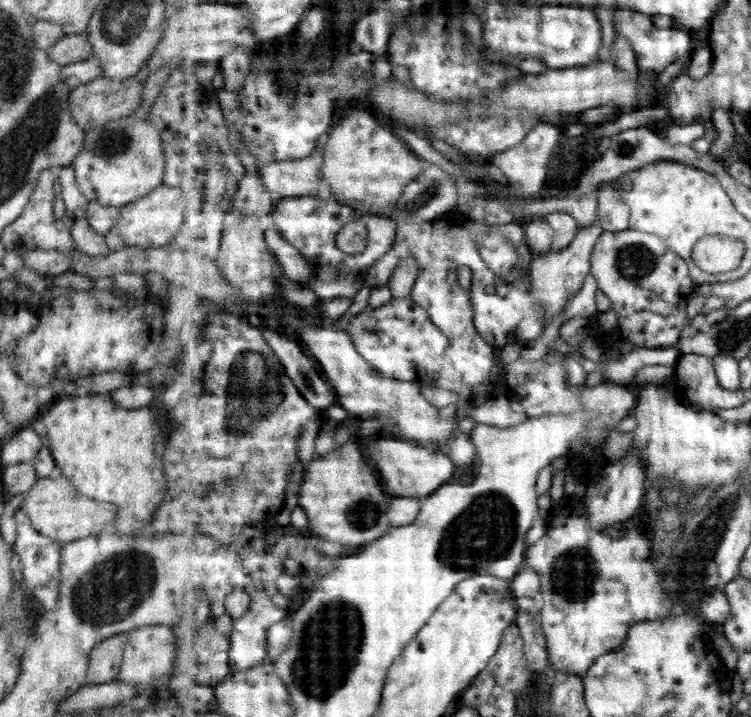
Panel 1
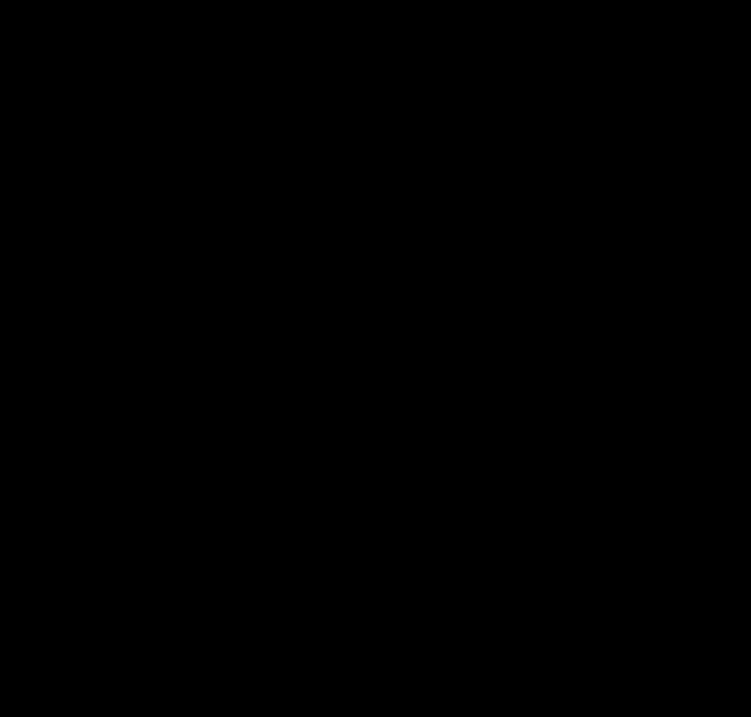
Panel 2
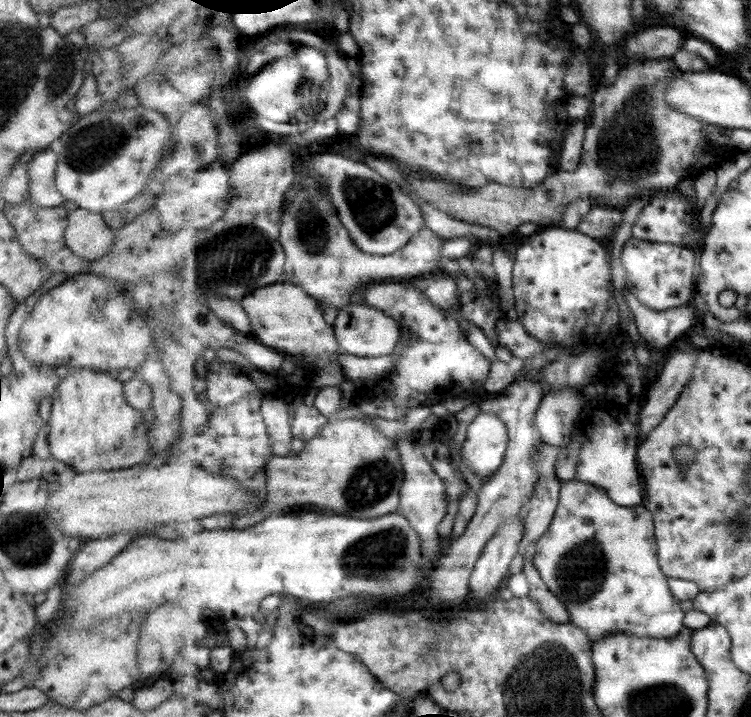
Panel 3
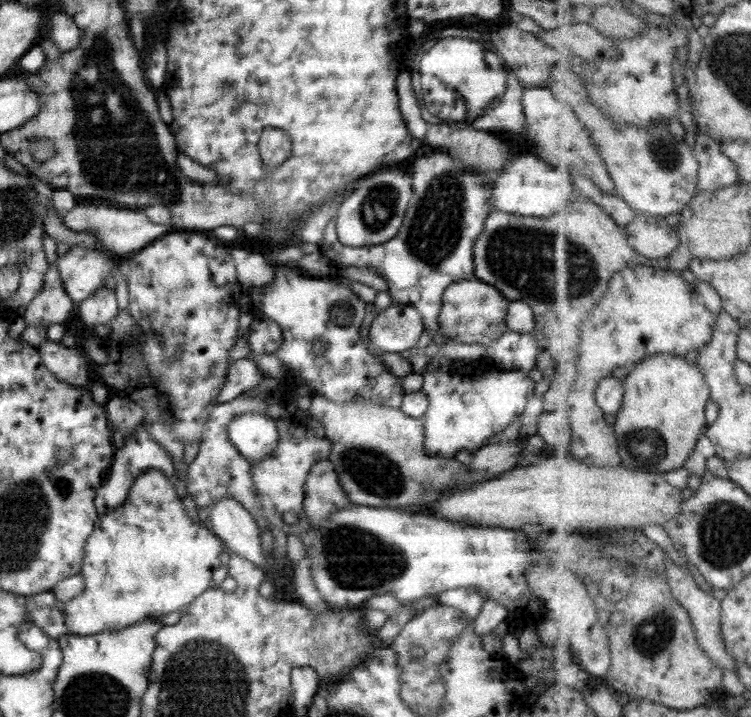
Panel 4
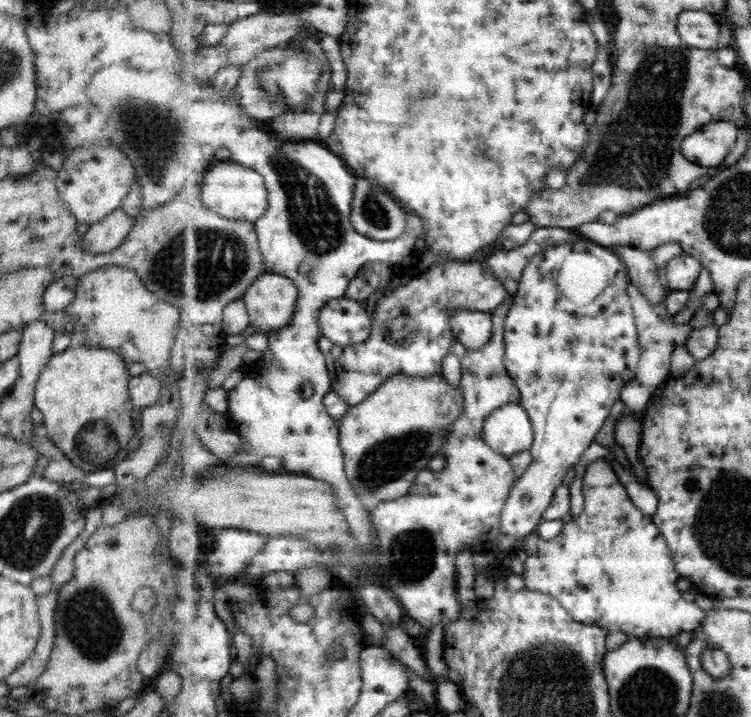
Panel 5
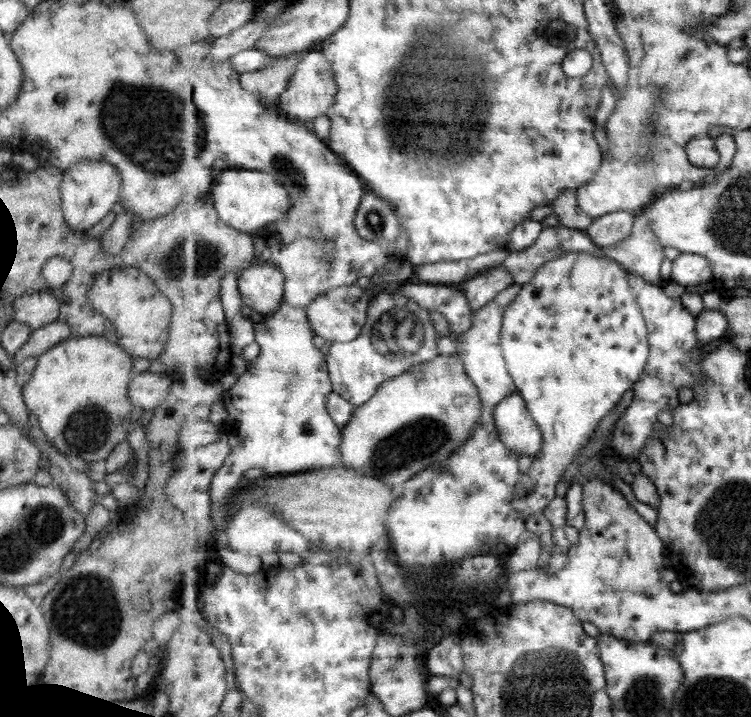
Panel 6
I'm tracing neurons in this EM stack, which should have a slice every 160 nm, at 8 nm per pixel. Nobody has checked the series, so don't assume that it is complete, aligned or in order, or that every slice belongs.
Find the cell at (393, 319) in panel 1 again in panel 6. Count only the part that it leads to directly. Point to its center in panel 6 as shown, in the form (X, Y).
(339, 315)

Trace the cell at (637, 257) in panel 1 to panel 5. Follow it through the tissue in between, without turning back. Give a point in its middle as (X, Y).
(683, 272)

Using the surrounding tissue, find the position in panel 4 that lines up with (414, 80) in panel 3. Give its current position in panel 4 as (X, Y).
(336, 80)

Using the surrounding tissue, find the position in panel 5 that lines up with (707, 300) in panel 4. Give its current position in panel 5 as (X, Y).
(43, 300)

